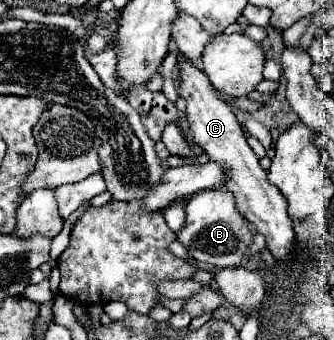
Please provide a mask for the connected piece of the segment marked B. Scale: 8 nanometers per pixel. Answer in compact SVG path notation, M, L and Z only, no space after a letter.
M202 190L190 198L186 204L184 226L180 228L178 242L188 250L190 260L204 262L216 268L238 266L246 260L246 248L252 244L254 230L252 224L236 210L236 202L232 192L218 190Z

